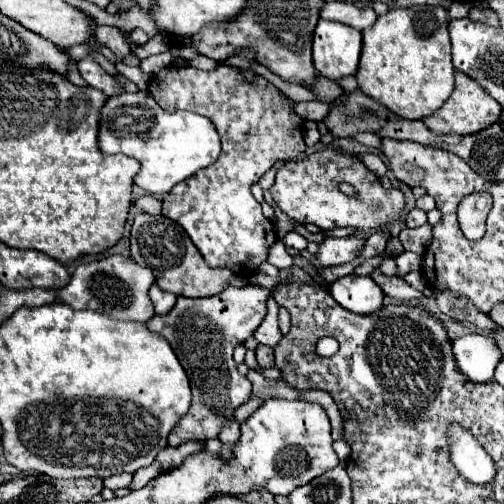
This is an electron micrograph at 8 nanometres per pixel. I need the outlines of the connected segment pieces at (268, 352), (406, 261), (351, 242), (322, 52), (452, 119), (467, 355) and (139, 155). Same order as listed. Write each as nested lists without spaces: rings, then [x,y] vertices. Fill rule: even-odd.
[[[258,346],[256,348],[256,360],[262,368],[268,368],[274,364],[274,348],[270,346]]]
[[[402,252],[396,256],[396,266],[398,266],[398,276],[406,276],[412,270],[422,270],[422,256],[414,252]]]
[[[360,236],[326,238],[320,244],[320,250],[318,250],[316,258],[322,266],[346,264],[346,262],[352,262],[362,252],[364,246],[366,246],[366,238],[360,238]]]
[[[318,20],[314,30],[314,68],[330,78],[352,76],[358,68],[362,34],[334,20]]]
[[[456,72],[456,88],[454,88],[452,96],[444,102],[444,106],[436,114],[424,118],[424,124],[434,134],[466,136],[466,134],[480,132],[486,126],[492,126],[494,122],[498,122],[500,114],[502,114],[502,106],[498,106],[496,102],[492,102],[492,98],[482,90],[482,86],[478,82],[474,82],[472,78],[468,78],[462,72]]]
[[[468,334],[452,342],[454,358],[460,372],[472,382],[490,382],[494,368],[502,360],[502,352],[494,338],[484,334]]]
[[[126,92],[106,100],[100,110],[98,146],[104,154],[126,154],[130,158],[136,158],[142,168],[136,174],[134,184],[150,194],[168,194],[178,182],[190,178],[196,170],[210,166],[220,154],[220,138],[208,118],[192,112],[164,112],[148,92]]]

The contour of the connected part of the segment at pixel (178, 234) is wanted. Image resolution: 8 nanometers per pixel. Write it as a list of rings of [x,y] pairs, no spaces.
[[[146,212],[136,214],[132,224],[130,244],[132,244],[132,260],[140,266],[148,266],[150,270],[154,270],[156,284],[164,292],[172,292],[176,296],[188,296],[188,298],[206,298],[220,294],[230,284],[234,286],[246,284],[238,274],[232,274],[228,268],[224,270],[208,268],[206,260],[192,244],[184,228],[166,216],[152,216]]]

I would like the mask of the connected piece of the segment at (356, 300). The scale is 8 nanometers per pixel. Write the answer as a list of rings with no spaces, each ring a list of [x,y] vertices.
[[[344,276],[330,284],[328,292],[346,310],[356,314],[372,314],[382,308],[382,290],[370,276]]]

